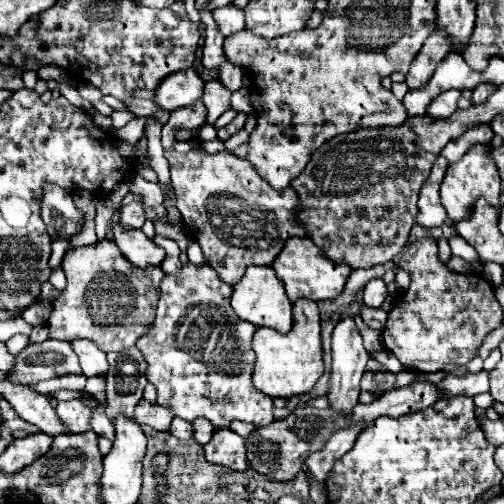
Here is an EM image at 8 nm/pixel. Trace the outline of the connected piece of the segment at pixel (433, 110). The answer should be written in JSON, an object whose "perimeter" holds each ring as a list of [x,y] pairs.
{"perimeter":[[[460,90],[444,92],[442,96],[438,96],[438,100],[434,100],[434,104],[430,104],[428,116],[432,116],[432,118],[446,118],[446,116],[450,116],[458,108],[456,104],[458,104],[460,96],[462,96]]]}

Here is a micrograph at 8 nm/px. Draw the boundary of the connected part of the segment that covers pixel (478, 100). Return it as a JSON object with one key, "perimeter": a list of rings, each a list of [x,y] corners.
{"perimeter":[[[480,84],[478,88],[474,88],[474,96],[472,96],[472,104],[482,104],[482,100],[486,100],[488,96],[492,96],[496,92],[494,84]]]}

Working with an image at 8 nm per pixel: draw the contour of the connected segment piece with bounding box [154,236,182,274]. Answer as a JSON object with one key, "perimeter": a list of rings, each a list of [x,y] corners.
{"perimeter":[[[154,236],[154,242],[156,242],[160,248],[166,250],[166,258],[164,258],[162,264],[160,264],[162,272],[164,272],[164,274],[174,274],[174,272],[178,272],[178,268],[182,266],[178,244],[176,244],[174,240],[164,238],[164,236]]]}

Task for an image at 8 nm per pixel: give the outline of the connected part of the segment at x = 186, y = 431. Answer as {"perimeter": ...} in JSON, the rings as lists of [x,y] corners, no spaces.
{"perimeter":[[[174,418],[172,424],[170,424],[170,430],[168,430],[172,436],[176,436],[178,440],[186,442],[186,440],[192,440],[192,424],[182,420],[182,418]]]}

